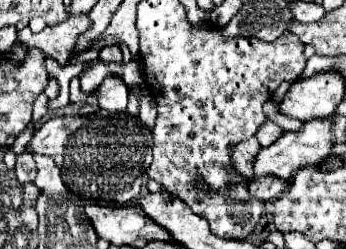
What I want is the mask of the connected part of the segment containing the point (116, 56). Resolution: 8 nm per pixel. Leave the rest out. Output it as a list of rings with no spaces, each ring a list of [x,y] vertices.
[[[116,44],[114,46],[106,46],[100,52],[100,60],[106,60],[106,62],[122,62],[122,52],[120,52],[120,48]]]

